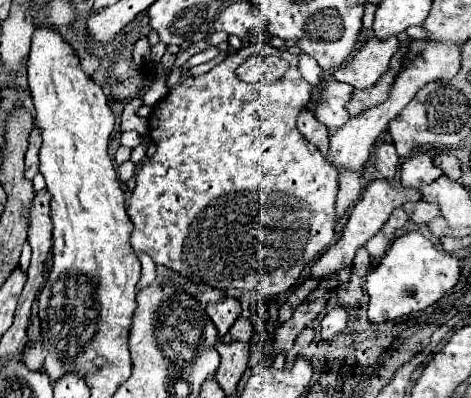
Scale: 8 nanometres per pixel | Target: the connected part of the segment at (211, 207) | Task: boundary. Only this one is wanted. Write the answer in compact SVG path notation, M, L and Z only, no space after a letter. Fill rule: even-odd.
M253 44L247 48L237 50L235 54L227 56L221 64L217 64L213 70L209 70L207 74L199 74L199 76L189 76L183 82L175 84L169 94L159 100L151 114L149 114L149 138L155 142L157 152L153 154L151 160L147 160L135 176L135 190L131 194L131 198L127 200L127 214L135 226L133 234L131 234L131 244L135 252L145 252L149 254L155 264L167 266L171 270L177 270L179 274L191 278L197 284L205 284L217 290L255 290L259 294L271 296L271 294L281 294L285 290L289 290L291 286L295 286L303 274L303 270L309 266L309 262L313 262L317 256L321 256L325 252L325 248L331 244L331 240L335 238L335 220L337 220L337 212L335 212L335 196L339 192L339 184L337 184L337 168L331 166L331 162L317 150L317 146L313 146L311 142L307 142L297 126L295 120L301 112L301 108L309 106L311 100L311 84L305 82L297 70L297 56L289 54L287 50L277 50L271 48L269 44ZM255 52L263 52L263 54L279 54L289 62L289 70L285 72L285 76L279 82L269 82L269 84L245 84L235 76L235 68L251 54Z

